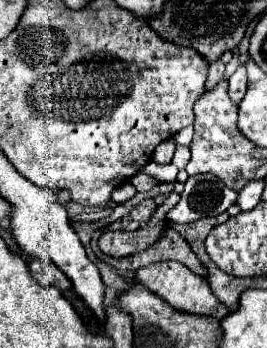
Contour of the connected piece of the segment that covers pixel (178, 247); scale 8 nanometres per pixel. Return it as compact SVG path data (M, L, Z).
M167 227L163 231L163 235L159 237L159 241L155 245L151 245L149 249L145 251L139 251L135 255L129 255L129 257L109 257L105 253L99 251L97 247L97 237L99 237L99 231L93 235L91 239L91 249L93 253L105 261L107 265L115 267L115 269L125 269L125 271L135 271L139 267L145 267L145 265L151 265L151 263L159 263L159 261L169 261L169 259L175 259L179 263L183 263L185 267L189 267L193 273L205 277L207 269L199 263L199 259L195 257L195 253L189 249L187 241L173 229L173 227Z

